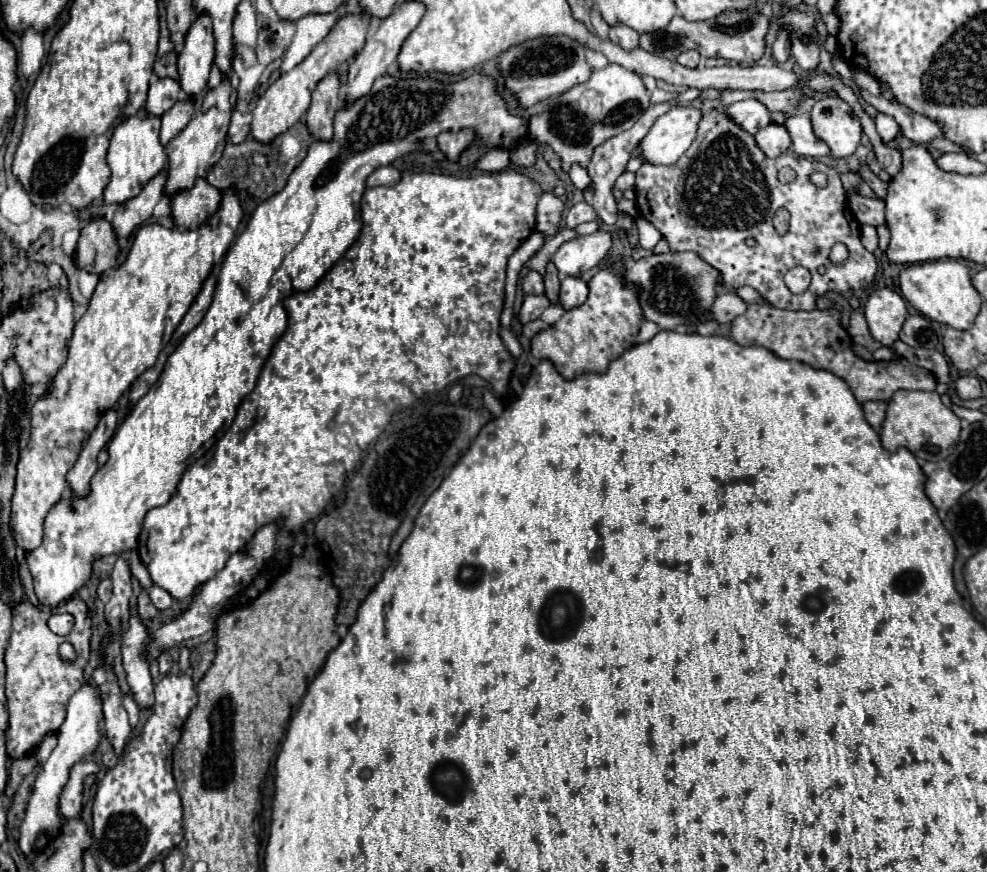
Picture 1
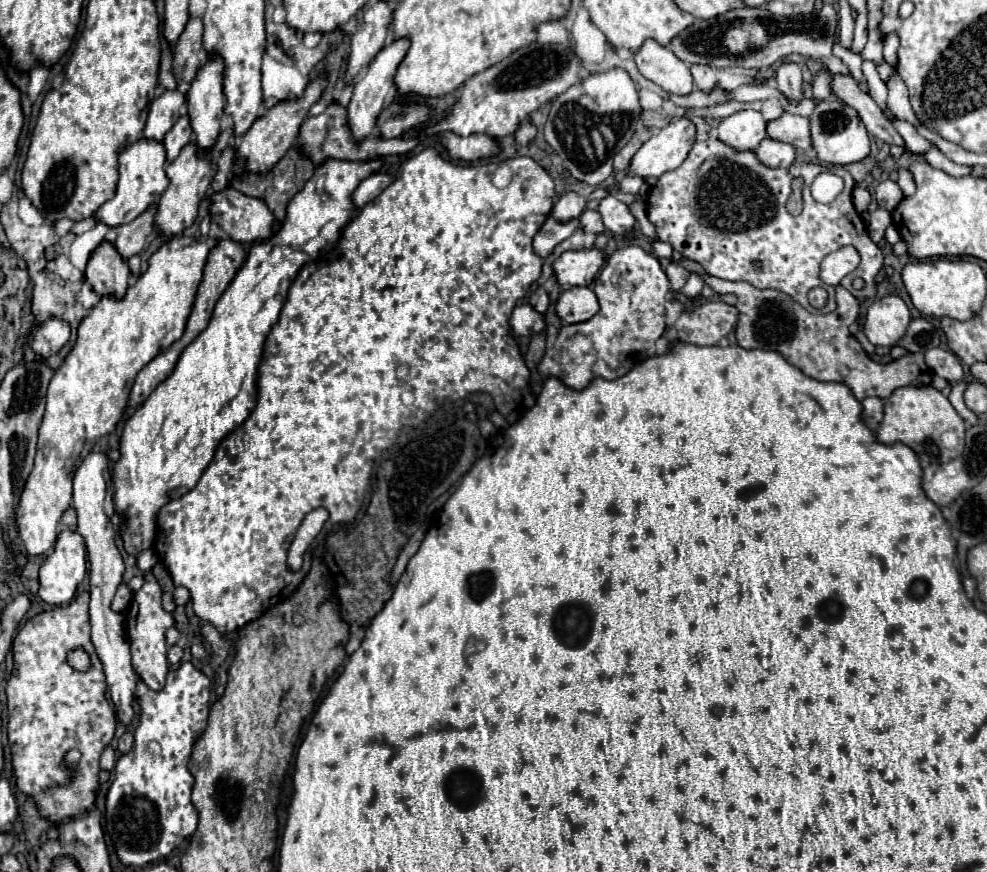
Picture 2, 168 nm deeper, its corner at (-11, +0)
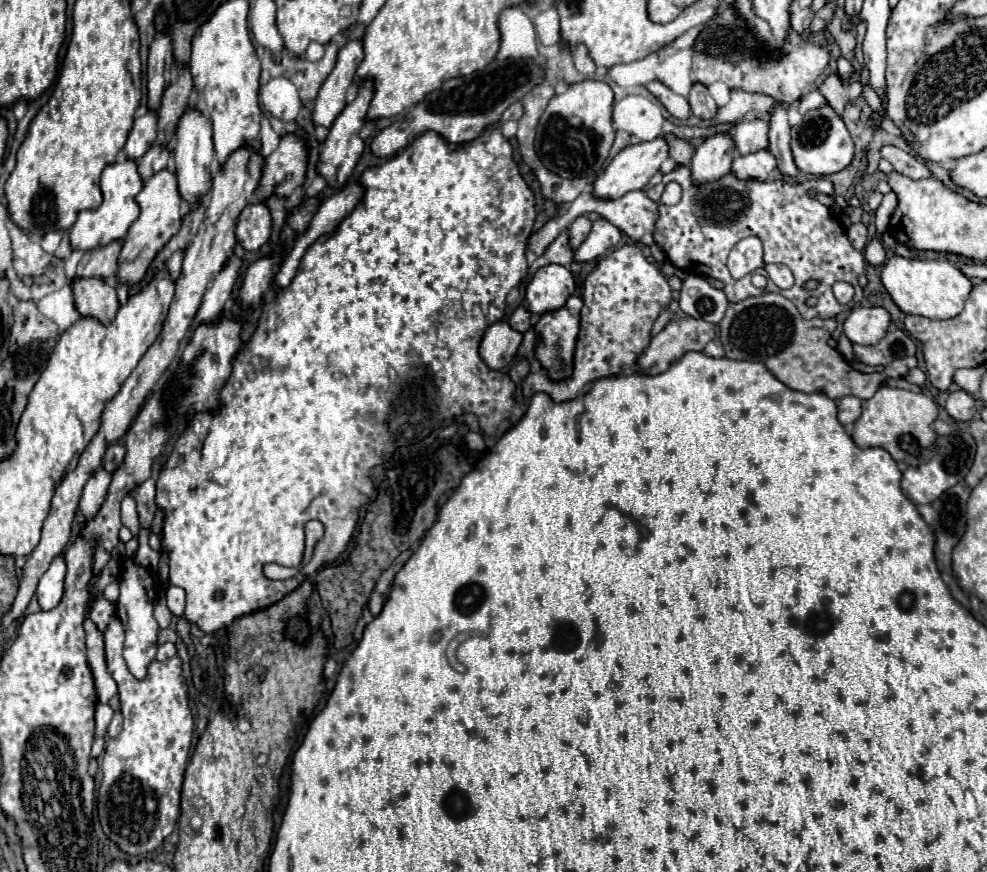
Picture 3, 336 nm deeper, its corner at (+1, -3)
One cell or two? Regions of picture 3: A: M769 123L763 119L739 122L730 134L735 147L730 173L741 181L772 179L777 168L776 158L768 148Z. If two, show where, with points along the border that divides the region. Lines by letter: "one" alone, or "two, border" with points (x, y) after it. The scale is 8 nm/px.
A: two, border (766, 149), (763, 148), (748, 154), (735, 154)

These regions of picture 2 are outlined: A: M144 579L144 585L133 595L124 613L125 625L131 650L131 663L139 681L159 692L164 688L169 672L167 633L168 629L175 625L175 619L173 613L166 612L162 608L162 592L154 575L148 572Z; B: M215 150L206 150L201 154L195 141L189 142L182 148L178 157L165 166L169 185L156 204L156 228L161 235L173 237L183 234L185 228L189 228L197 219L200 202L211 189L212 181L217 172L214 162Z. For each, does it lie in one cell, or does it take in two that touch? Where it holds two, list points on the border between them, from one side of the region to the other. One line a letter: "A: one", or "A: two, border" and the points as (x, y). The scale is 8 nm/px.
A: one
B: one

